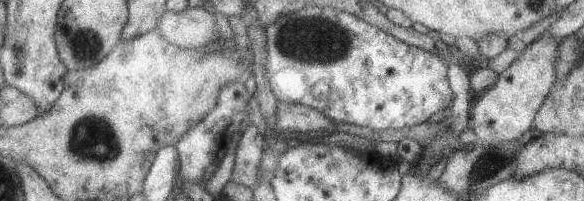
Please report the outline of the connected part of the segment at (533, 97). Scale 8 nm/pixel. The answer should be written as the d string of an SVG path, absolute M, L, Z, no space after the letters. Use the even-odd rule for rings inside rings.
M544 31L498 75L493 87L474 97L468 109L469 127L481 144L495 148L499 142L517 140L524 131L533 127L535 114L557 81L555 57L557 49L563 47L560 43L561 40Z

